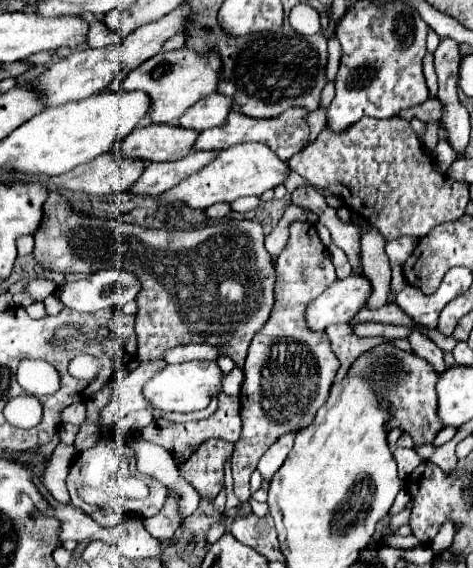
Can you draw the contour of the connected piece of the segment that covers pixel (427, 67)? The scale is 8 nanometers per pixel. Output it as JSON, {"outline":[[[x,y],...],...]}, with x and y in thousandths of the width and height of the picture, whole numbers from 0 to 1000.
{"outline":[[[905,90],[896,97],[896,132],[901,132],[901,150],[909,157],[909,171],[922,167],[922,129],[918,129],[918,114],[913,114],[913,93]]]}

